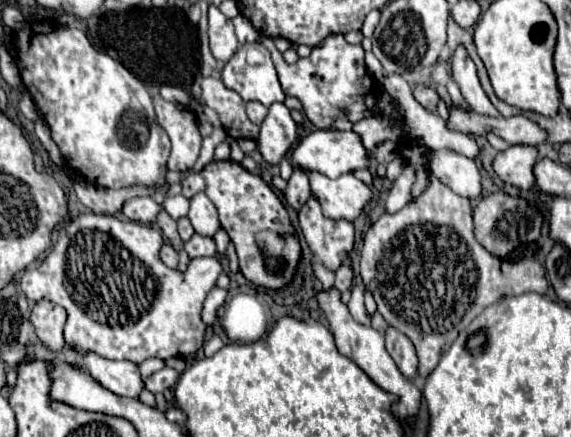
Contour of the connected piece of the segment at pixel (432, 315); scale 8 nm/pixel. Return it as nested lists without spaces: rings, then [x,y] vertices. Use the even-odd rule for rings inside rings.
[[[430,177],[428,189],[418,199],[394,215],[382,215],[368,229],[360,259],[360,275],[364,287],[372,289],[378,311],[384,315],[384,319],[412,339],[420,359],[418,373],[422,377],[430,375],[444,351],[450,349],[460,331],[466,329],[484,307],[498,303],[504,295],[522,295],[528,291],[544,295],[548,289],[545,268],[536,258],[524,257],[517,261],[500,259],[490,255],[478,243],[474,237],[470,201],[458,197],[452,189],[446,189],[446,185],[442,185],[436,177]]]

